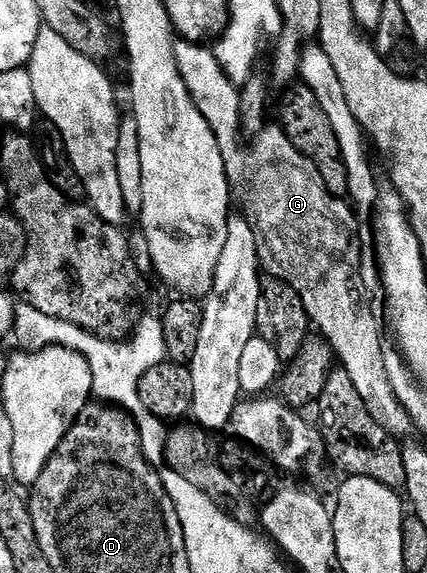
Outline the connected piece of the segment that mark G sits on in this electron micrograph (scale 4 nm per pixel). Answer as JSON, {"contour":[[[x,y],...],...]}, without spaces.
{"contour":[[[184,38],[178,39],[175,44],[177,50],[177,65],[179,66],[179,74],[183,78],[183,82],[187,86],[187,90],[191,94],[191,98],[195,102],[195,106],[199,110],[199,114],[203,114],[203,118],[207,118],[207,126],[211,126],[211,130],[215,134],[215,138],[219,142],[219,154],[223,154],[223,166],[225,173],[229,179],[229,186],[232,195],[246,208],[247,219],[253,226],[253,233],[257,235],[257,257],[261,260],[261,270],[266,277],[282,280],[287,286],[291,286],[291,290],[295,290],[295,294],[299,294],[299,298],[303,302],[303,306],[307,310],[312,327],[316,329],[320,335],[324,336],[326,342],[332,346],[334,352],[337,353],[337,359],[340,367],[347,370],[347,374],[351,374],[351,382],[355,385],[355,390],[359,390],[359,398],[363,398],[363,406],[367,406],[367,414],[371,414],[371,418],[379,426],[383,426],[383,430],[387,430],[394,438],[402,438],[409,432],[409,424],[411,425],[411,417],[409,412],[399,402],[399,398],[395,394],[395,390],[391,390],[391,382],[387,378],[387,368],[385,366],[385,352],[381,348],[381,334],[377,330],[377,322],[372,314],[365,309],[365,300],[361,297],[363,293],[363,285],[359,279],[359,268],[355,263],[355,252],[353,256],[353,216],[355,212],[352,207],[342,197],[333,196],[327,190],[327,182],[323,182],[323,178],[319,174],[319,170],[315,166],[315,162],[311,162],[299,150],[295,150],[292,146],[285,146],[281,156],[269,144],[261,144],[252,152],[251,149],[245,148],[245,144],[241,141],[243,137],[243,125],[241,122],[241,93],[238,85],[231,82],[231,78],[227,78],[227,74],[223,70],[223,66],[219,66],[219,62],[215,58],[215,54],[208,47],[202,46],[197,42],[190,42]]]}

